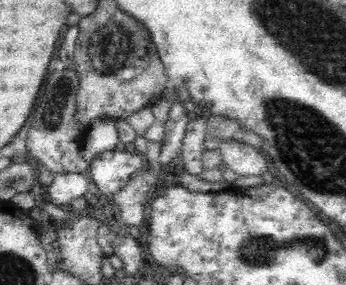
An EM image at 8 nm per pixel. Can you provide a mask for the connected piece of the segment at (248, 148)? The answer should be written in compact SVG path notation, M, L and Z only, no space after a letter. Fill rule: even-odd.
M228 138L222 140L218 148L228 169L240 177L262 176L269 171L267 156L253 145L238 141L236 138Z

